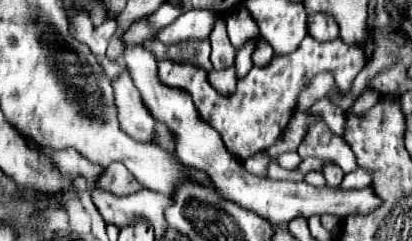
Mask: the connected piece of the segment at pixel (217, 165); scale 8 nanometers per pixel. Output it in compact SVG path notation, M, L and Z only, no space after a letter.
M128 45L124 49L124 61L130 71L130 77L136 85L136 89L142 95L142 101L150 109L152 117L156 121L162 121L172 129L176 135L176 157L186 163L208 163L208 179L212 181L214 189L220 193L222 199L248 209L270 223L276 225L288 225L296 217L310 219L312 215L336 215L344 219L348 213L370 213L376 209L376 197L372 197L372 189L360 189L360 191L342 191L332 187L312 187L308 183L292 183L292 181L274 181L274 179L262 179L244 169L242 163L224 149L224 143L220 141L220 135L204 121L200 121L196 107L192 103L192 97L184 91L174 91L160 83L156 73L156 59L154 55L144 49L142 45Z

